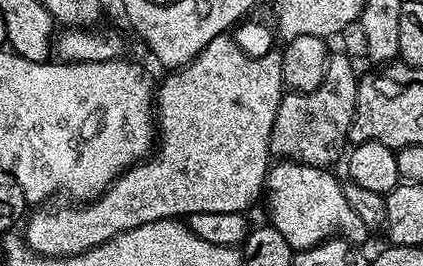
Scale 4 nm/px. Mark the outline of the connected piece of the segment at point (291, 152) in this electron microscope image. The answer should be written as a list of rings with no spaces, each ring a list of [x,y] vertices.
[[[344,53],[330,54],[329,64],[325,66],[323,81],[314,91],[295,91],[281,96],[281,104],[275,113],[275,125],[271,129],[269,150],[278,160],[306,163],[312,167],[332,168],[337,158],[344,156],[349,143],[349,130],[355,113],[357,100],[357,80],[359,71],[356,71],[354,60]]]

